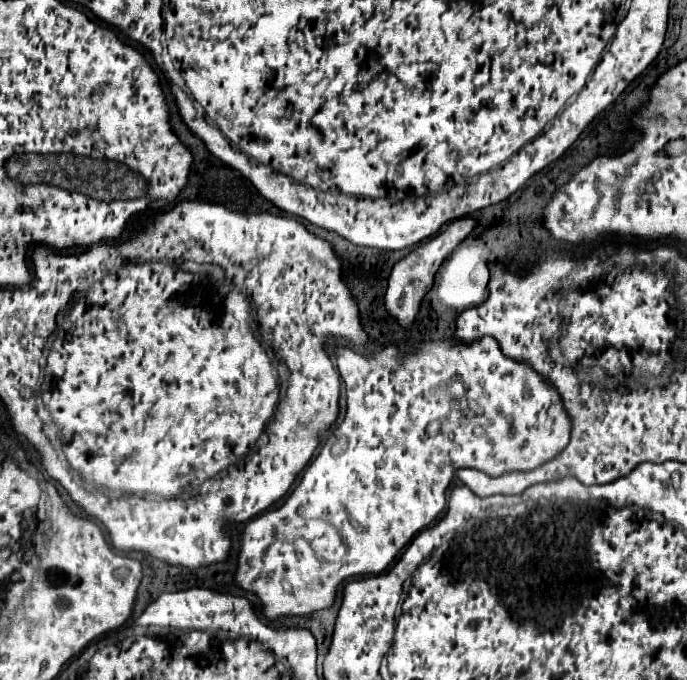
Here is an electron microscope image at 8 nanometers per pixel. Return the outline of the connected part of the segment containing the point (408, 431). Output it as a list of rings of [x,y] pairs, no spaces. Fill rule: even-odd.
[[[455,336],[453,338],[439,338],[439,340],[423,340],[423,342],[419,342],[419,350],[415,354],[403,354],[399,350],[399,344],[395,344],[395,342],[385,344],[383,348],[379,348],[379,350],[375,350],[371,354],[363,354],[361,350],[353,350],[353,348],[345,348],[345,346],[335,346],[335,360],[337,360],[337,368],[339,368],[341,380],[343,380],[345,390],[347,390],[347,412],[345,412],[343,422],[333,426],[333,430],[329,432],[325,444],[319,448],[317,456],[305,466],[303,478],[293,488],[293,492],[285,498],[283,506],[263,512],[261,516],[249,520],[247,526],[243,526],[243,529],[239,532],[241,550],[239,550],[239,556],[237,556],[235,586],[245,590],[245,592],[255,594],[259,598],[259,602],[261,602],[263,616],[267,620],[271,620],[271,622],[275,622],[279,618],[307,616],[307,614],[331,608],[333,602],[335,602],[335,596],[337,596],[337,586],[343,580],[347,580],[351,576],[381,574],[383,570],[387,570],[391,566],[391,562],[397,558],[397,554],[401,552],[401,548],[405,548],[417,532],[431,526],[437,520],[437,516],[443,512],[445,502],[447,502],[445,500],[445,490],[449,488],[449,484],[451,484],[457,470],[477,468],[477,470],[481,470],[481,472],[485,472],[485,474],[489,474],[493,478],[503,476],[507,472],[529,472],[529,470],[535,470],[535,468],[543,466],[545,462],[553,460],[555,456],[559,456],[561,450],[571,440],[571,418],[569,418],[567,410],[563,408],[563,400],[561,400],[557,388],[549,380],[545,380],[525,360],[515,360],[515,358],[505,356],[501,352],[501,346],[497,344],[497,340],[493,336],[481,336],[481,338],[473,340],[473,342],[463,342],[463,340],[455,338]],[[409,378],[415,378],[413,386],[409,386]],[[461,378],[475,378],[475,384],[485,384],[483,386],[485,400],[483,400],[483,406],[479,406],[475,410],[475,414],[467,412],[465,416],[461,416],[459,412],[451,412],[451,408],[449,408],[449,400],[455,394],[465,394],[465,388],[467,388],[465,384],[467,382],[461,380]],[[433,422],[437,426],[435,432],[431,430]],[[477,424],[483,428],[481,436],[475,432]]]

